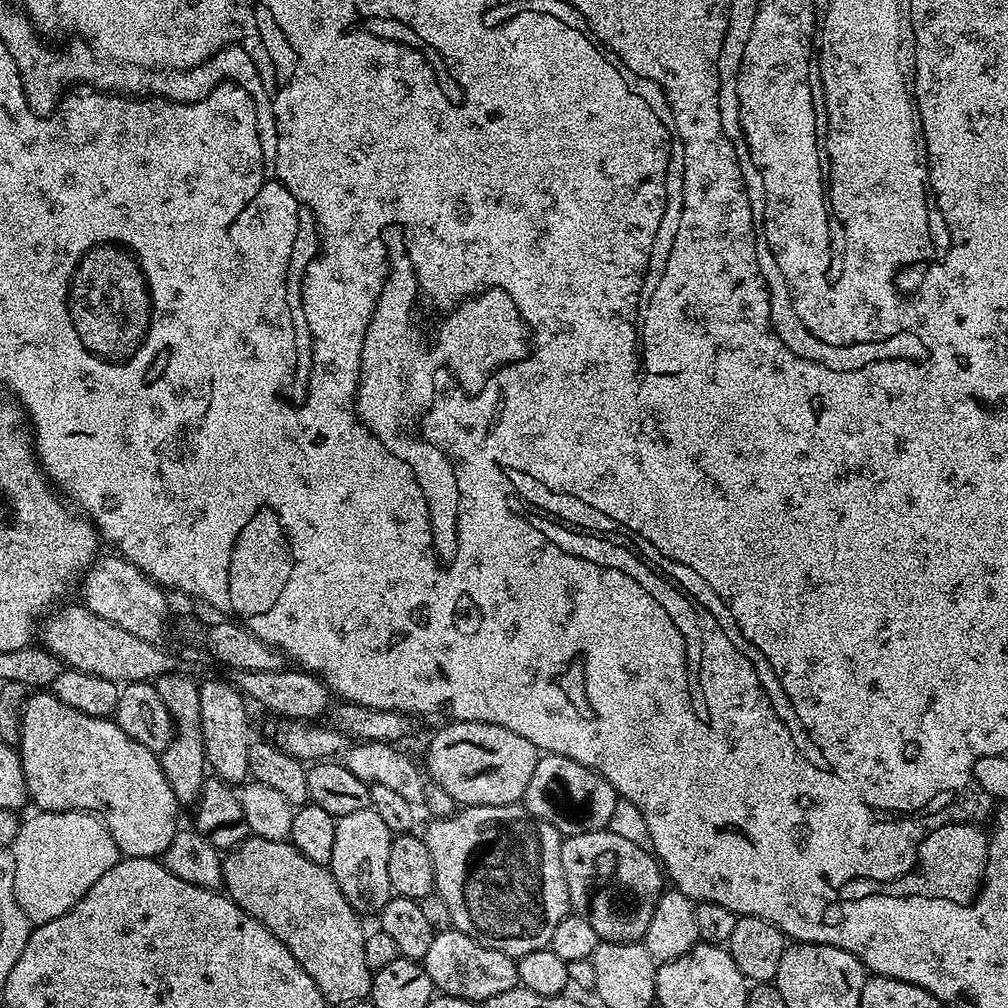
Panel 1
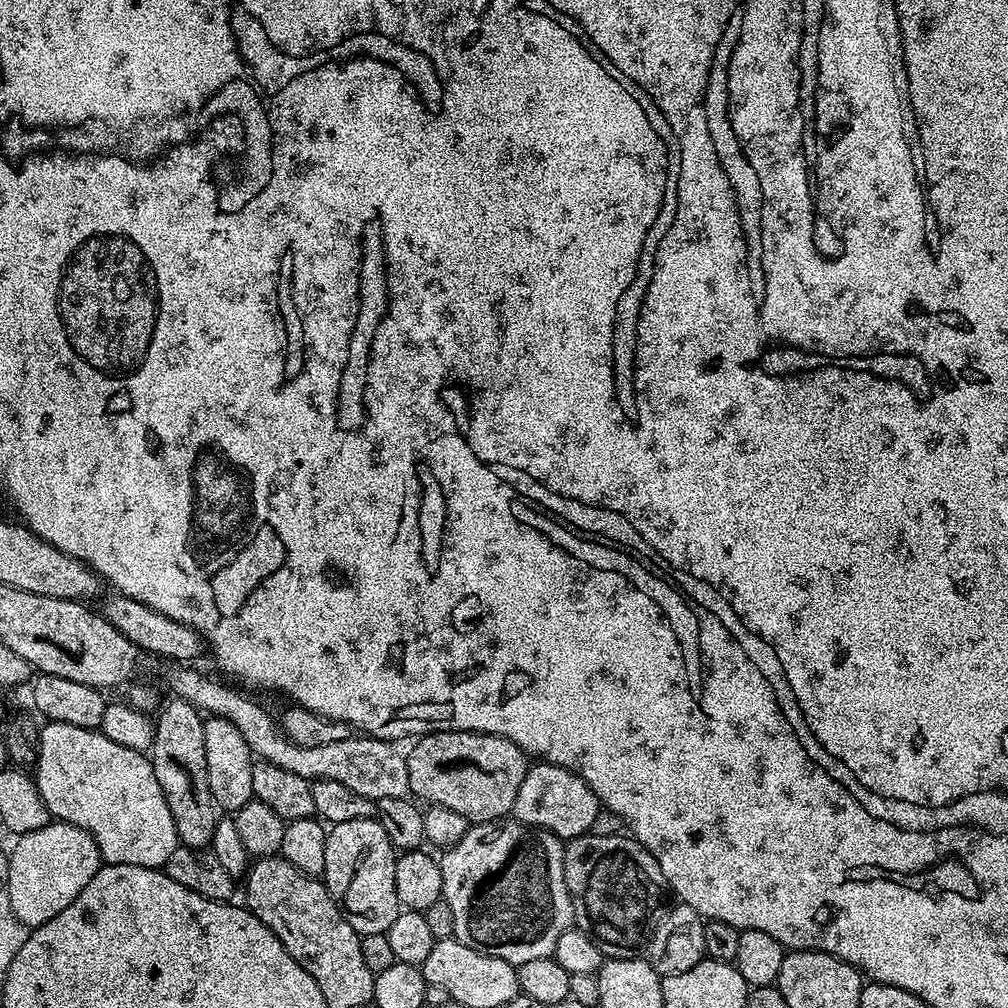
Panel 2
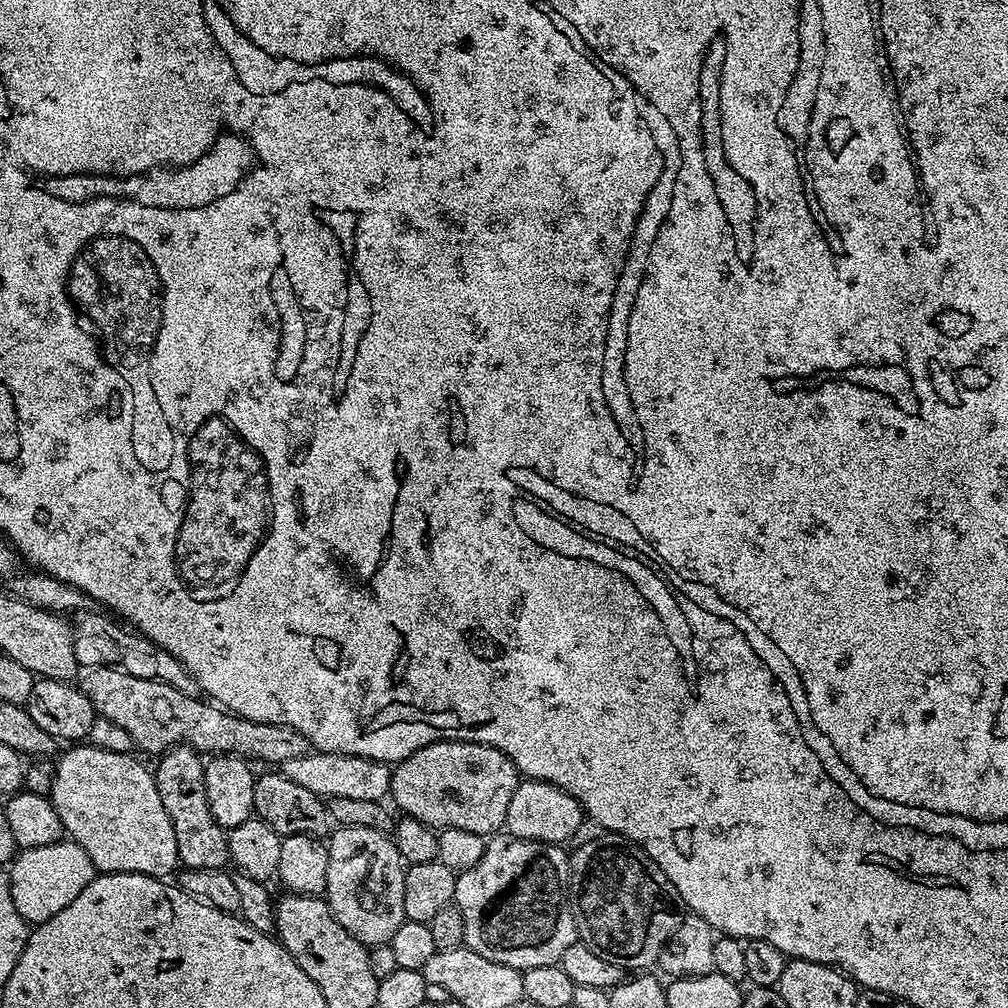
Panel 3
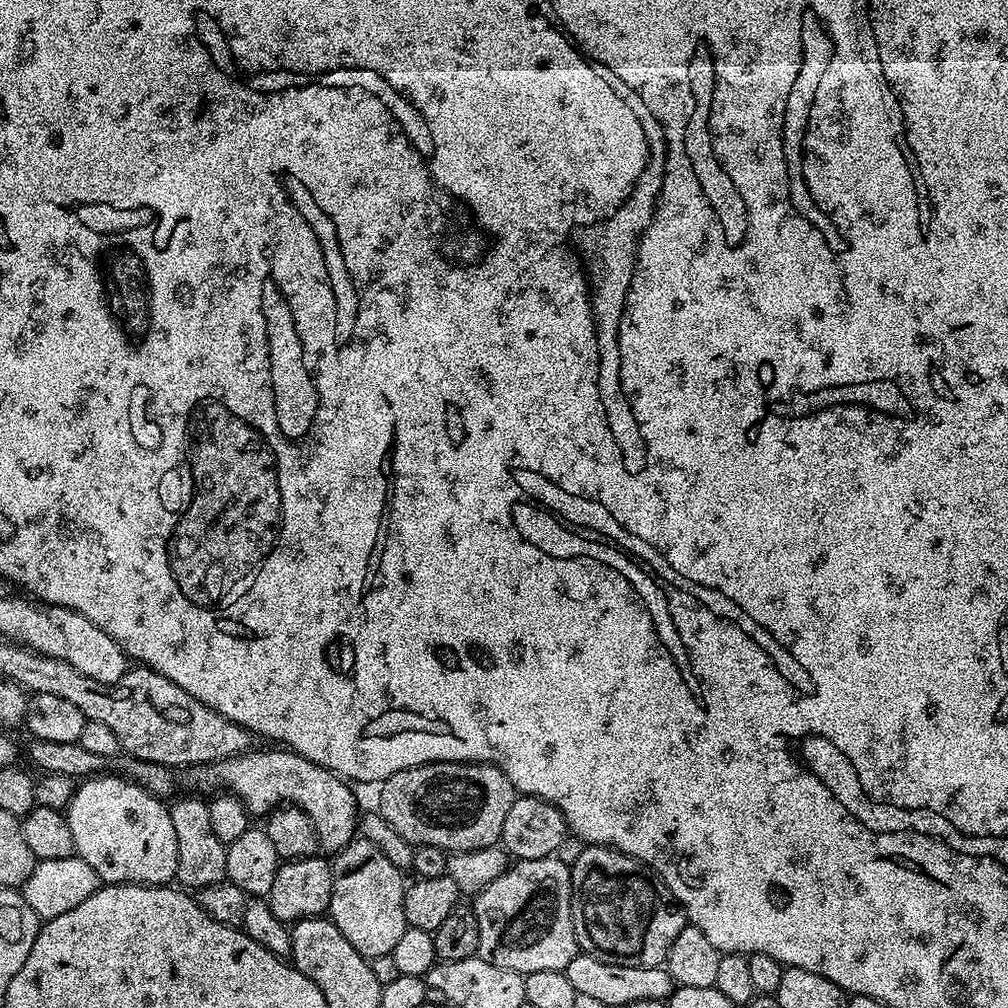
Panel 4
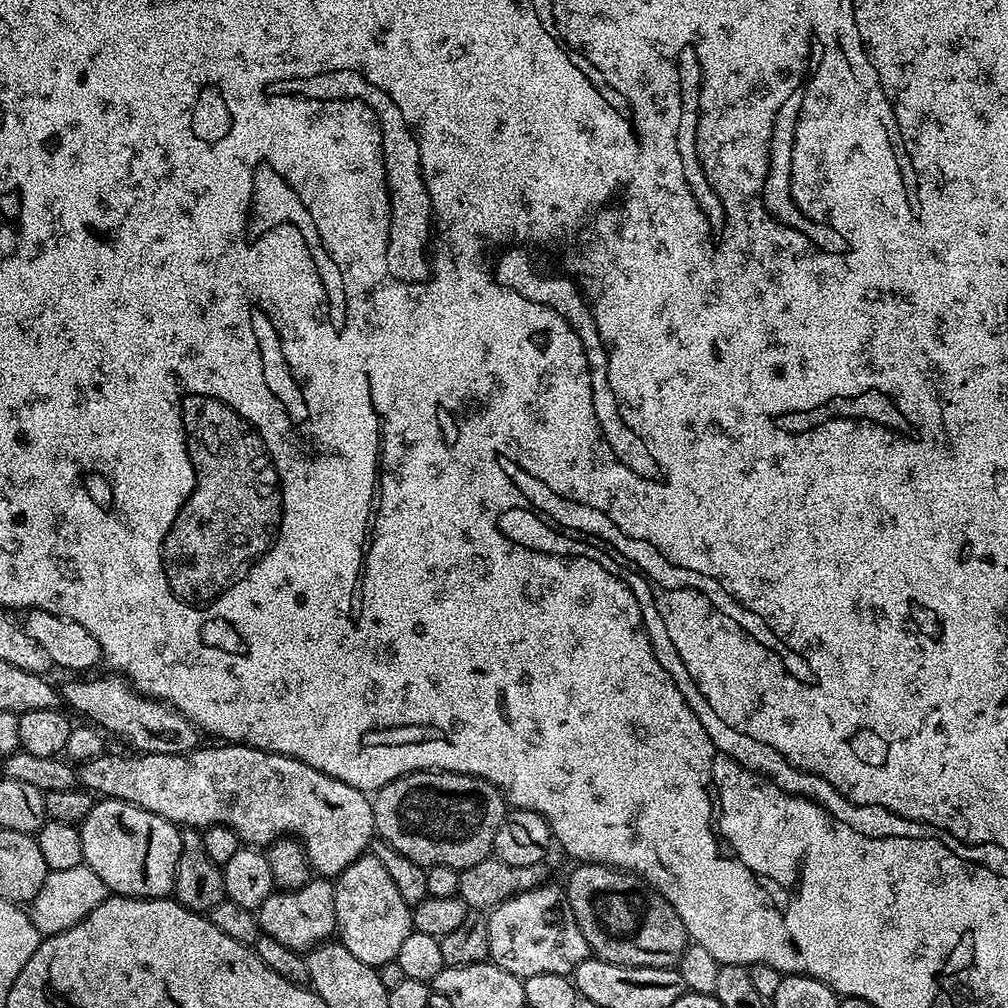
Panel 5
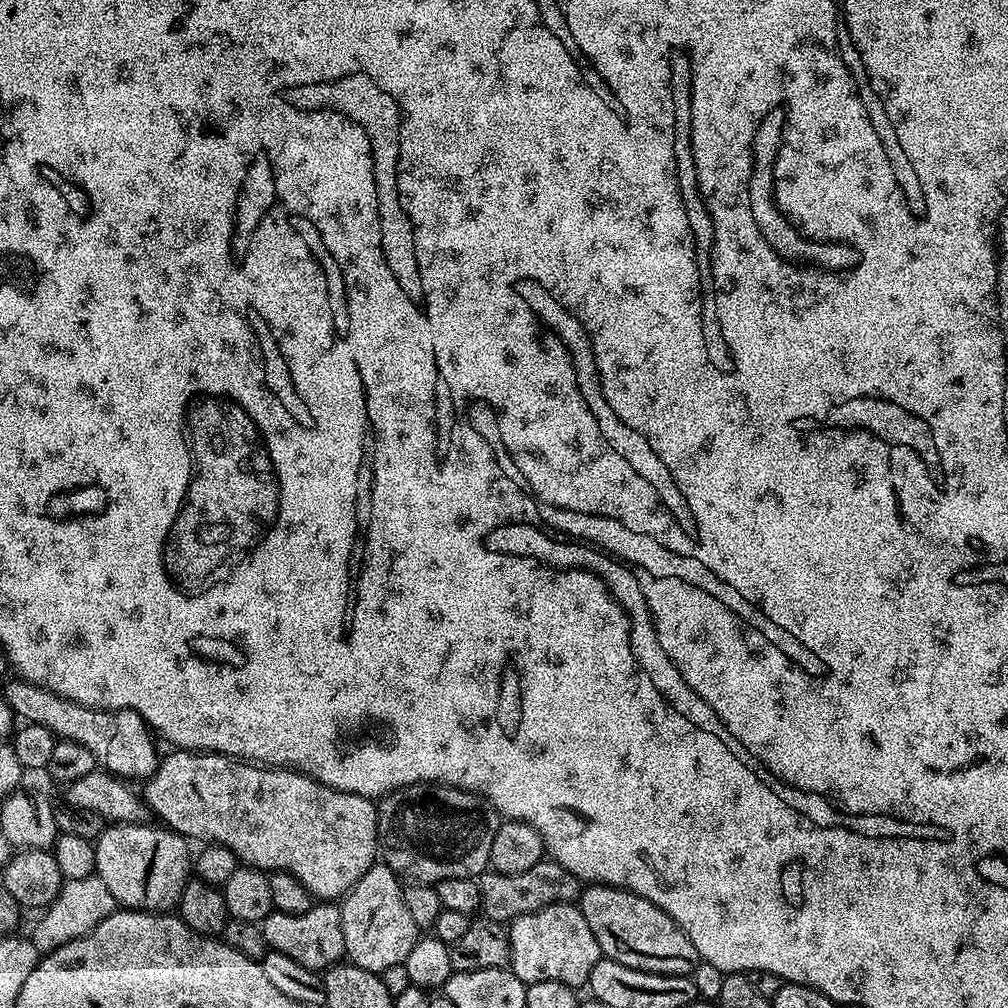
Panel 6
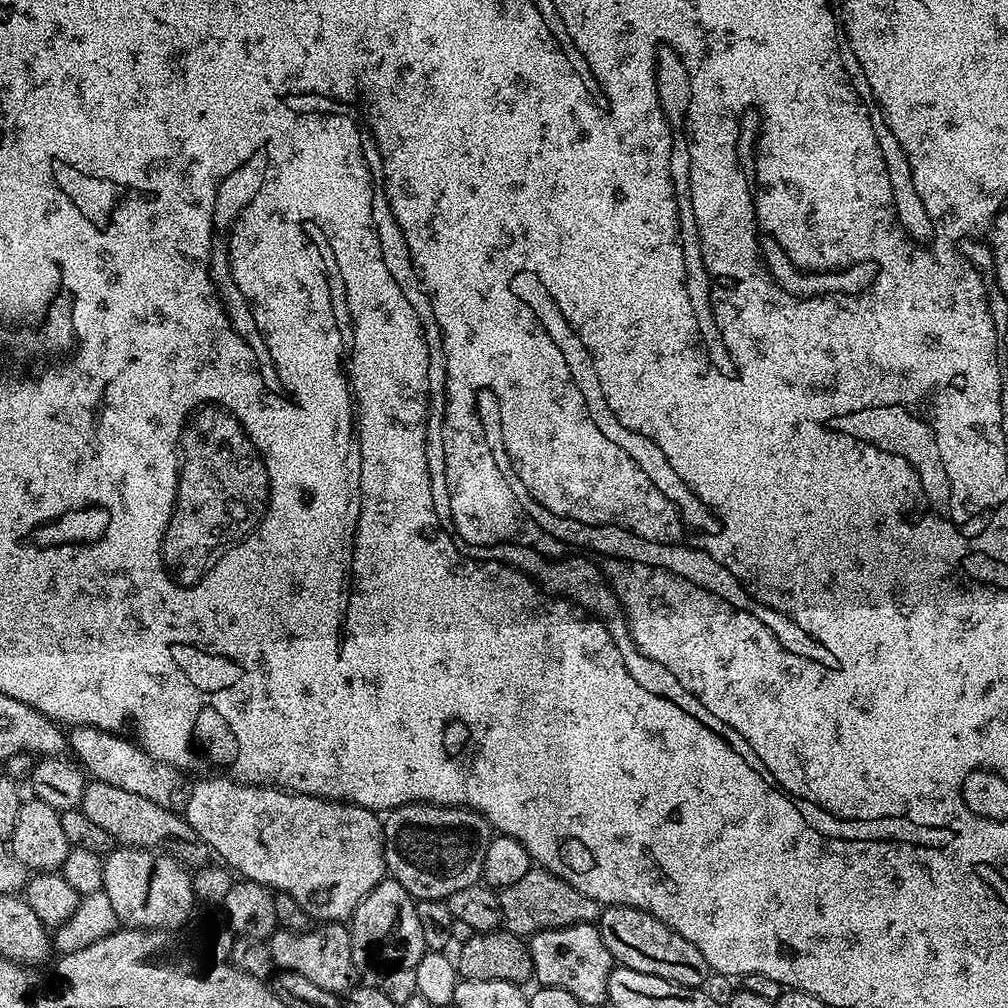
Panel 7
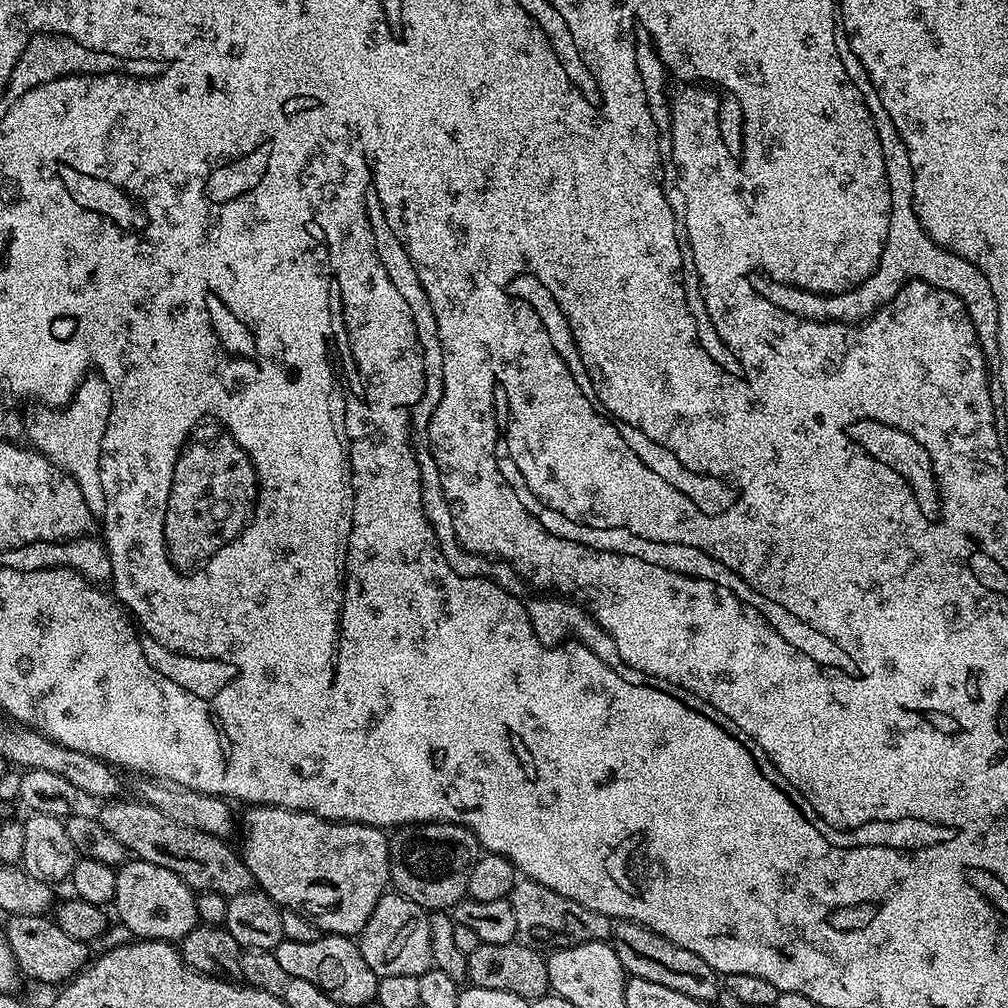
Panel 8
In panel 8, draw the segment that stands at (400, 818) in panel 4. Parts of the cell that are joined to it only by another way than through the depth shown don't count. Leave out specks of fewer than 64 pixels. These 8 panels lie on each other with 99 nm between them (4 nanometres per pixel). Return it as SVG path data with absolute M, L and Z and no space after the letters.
M405 824L388 841L391 887L425 910L451 910L468 896L470 870L481 855L478 838L461 824Z

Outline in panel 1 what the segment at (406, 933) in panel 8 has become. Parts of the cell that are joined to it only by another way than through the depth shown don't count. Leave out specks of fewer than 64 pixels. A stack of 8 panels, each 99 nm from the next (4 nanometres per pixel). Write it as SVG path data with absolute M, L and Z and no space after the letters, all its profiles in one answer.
M371 806L354 810L354 814L346 814L336 821L330 871L346 902L350 902L350 906L361 917L375 917L394 895L390 886L390 869L386 866L390 863L393 835Z

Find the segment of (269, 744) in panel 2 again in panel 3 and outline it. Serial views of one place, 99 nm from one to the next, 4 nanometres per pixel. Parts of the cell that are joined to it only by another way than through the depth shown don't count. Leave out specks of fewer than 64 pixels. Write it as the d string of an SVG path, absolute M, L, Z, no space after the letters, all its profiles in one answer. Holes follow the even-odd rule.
M98 610L78 612L74 616L72 624L74 654L77 665L81 669L111 666L122 672L134 674L134 678L161 680L166 682L166 686L174 686L174 690L182 690L182 694L197 695L196 679L188 673L186 666L182 666L182 662L178 662L178 658L174 658L174 654L162 650L151 640L147 640L135 631L121 626L109 615L103 614L104 616L102 616L96 611ZM119 626L125 629L119 628ZM312 750L307 756L294 758L283 764L282 771L286 778L290 778L290 782L306 786L306 790L321 798L366 798L383 801L392 787L392 768L380 760L361 756Z

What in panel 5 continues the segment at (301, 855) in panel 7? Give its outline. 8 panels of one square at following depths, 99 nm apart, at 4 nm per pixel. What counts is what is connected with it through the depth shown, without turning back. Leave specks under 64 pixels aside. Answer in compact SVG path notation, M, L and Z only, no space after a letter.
M220 742L215 746L217 748L197 746L182 754L105 754L79 765L78 780L89 793L114 800L125 800L128 804L138 806L142 810L150 810L172 824L188 830L203 830L225 824L248 846L267 846L273 844L277 838L295 838L303 844L312 871L320 878L339 876L346 870L346 866L350 866L369 851L376 827L372 802L365 793L289 756L251 748L245 744Z

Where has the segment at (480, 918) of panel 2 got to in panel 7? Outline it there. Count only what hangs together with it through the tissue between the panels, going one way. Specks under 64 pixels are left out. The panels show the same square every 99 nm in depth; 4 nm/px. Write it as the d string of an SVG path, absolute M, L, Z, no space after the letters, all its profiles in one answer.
M575 924L535 932L527 941L527 946L537 985L570 990L570 994L574 994L582 1006L603 1005L607 1001L614 961L610 950L606 950L606 942L602 942L602 934L596 924Z

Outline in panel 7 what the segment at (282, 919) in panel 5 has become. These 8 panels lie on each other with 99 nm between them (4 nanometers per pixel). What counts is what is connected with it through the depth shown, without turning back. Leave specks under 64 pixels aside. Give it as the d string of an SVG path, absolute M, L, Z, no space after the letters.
M320 922L307 932L295 932L277 927L276 933L268 937L270 958L274 958L277 969L281 972L303 974L322 986L322 990L330 990L344 994L353 987L352 979L358 975L358 969L352 957L352 933L343 923Z

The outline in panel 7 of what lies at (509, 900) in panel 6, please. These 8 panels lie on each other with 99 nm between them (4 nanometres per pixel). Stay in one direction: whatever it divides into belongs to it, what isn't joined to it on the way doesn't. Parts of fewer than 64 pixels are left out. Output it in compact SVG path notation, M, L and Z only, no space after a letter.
M534 866L514 886L506 886L500 892L503 927L521 938L530 938L535 932L551 928L565 928L575 924L596 924L600 919L602 905L594 898L586 898L574 886L562 882L546 869Z

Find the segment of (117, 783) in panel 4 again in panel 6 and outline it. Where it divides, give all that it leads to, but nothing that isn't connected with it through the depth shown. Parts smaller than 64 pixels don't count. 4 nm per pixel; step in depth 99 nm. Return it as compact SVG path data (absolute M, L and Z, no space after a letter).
M152 822L109 823L94 840L96 846L95 875L100 876L102 882L106 882L106 887L110 890L110 894L114 894L116 903L121 909L164 914L179 905L182 890L190 879L189 841L167 826L150 823Z

